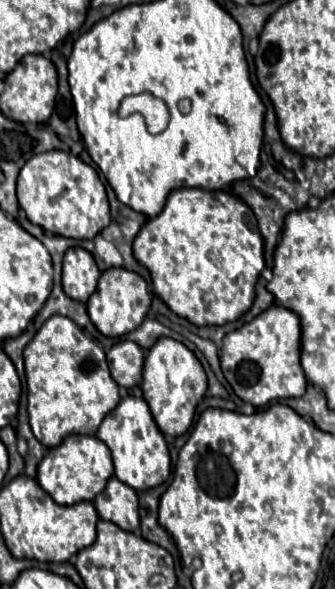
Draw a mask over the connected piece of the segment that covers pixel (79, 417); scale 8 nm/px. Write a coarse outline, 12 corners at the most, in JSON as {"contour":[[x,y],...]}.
{"contour":[[68,317],[24,349],[44,447],[96,435],[120,401],[104,351]]}

